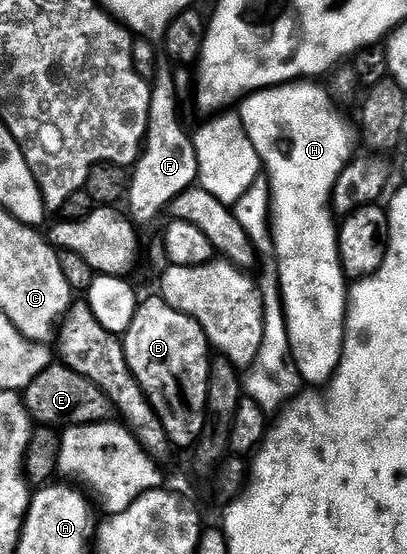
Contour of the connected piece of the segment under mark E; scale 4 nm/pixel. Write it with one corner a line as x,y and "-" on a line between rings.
60,361
43,369
43,373
39,373
39,377
35,377
35,381
31,381
29,388
24,391
23,398
34,424
54,429
103,423
115,411
113,402
99,385
95,385
95,381
83,377
75,369

